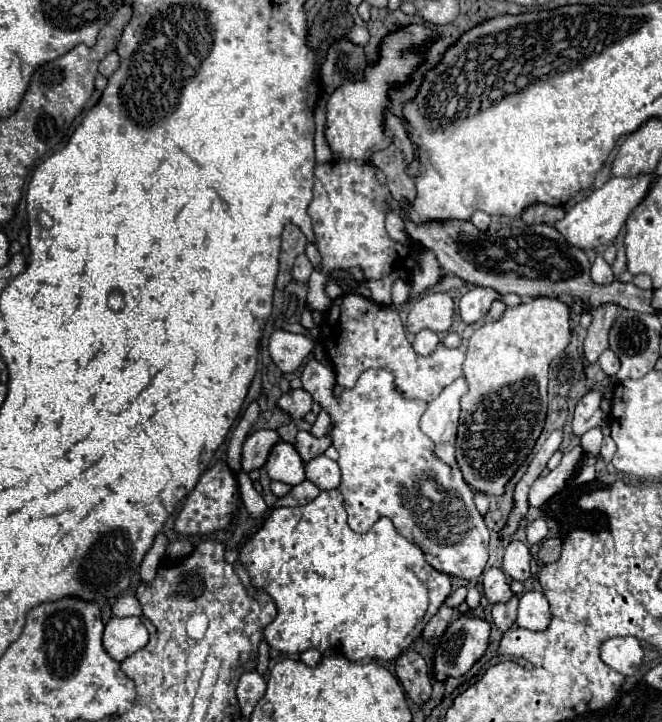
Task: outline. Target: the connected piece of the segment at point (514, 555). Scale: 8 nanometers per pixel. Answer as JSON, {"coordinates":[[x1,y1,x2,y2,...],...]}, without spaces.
{"coordinates":[[512,541,506,547,502,569,516,581,526,581,530,577,530,553,522,541]]}

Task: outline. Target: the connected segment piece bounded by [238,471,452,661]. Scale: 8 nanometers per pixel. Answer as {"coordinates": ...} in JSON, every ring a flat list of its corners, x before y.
{"coordinates":[[240,471,238,473,238,485,240,485,240,495,242,495,242,503,246,505,248,513,256,519,262,521,262,527,260,531,250,539,250,543,246,543,240,551,240,563,244,565,244,569,248,571,250,579,252,579,252,585,264,593,268,593,274,603,276,603,276,609,278,609,278,615,276,619,266,625,264,629,264,639,270,647,282,651,282,653,302,653,302,651,308,651,308,649,318,649,320,653,332,653,332,651,340,651,342,657,350,659,350,661,362,661,362,659,384,659,384,661,390,661,390,659,396,659,402,651,406,651,410,647,410,643,422,633,422,629,426,627,426,623,432,619,432,615,440,609,440,605,446,601,446,597,450,595,450,577,444,575,444,573,438,573,436,569,432,569,426,559,424,559,424,553,420,551,418,545,406,541,402,535,396,533,394,525,390,519,380,519,372,531,360,535,360,533,354,533,348,523,346,523,346,511,344,511,344,501,342,501,342,493,338,489,332,489,332,491,322,491,314,501,306,503,306,505,298,505,298,507,270,507,266,505,266,501,260,497,260,493,254,489,254,485,250,483,250,477]]}

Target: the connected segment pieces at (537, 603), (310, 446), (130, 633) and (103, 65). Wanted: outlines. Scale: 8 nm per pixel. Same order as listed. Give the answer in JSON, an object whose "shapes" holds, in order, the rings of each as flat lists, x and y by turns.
{"shapes":[[[526,591,520,597,520,607,518,607,518,619,516,625,524,629,534,629,534,631,544,631,550,625,550,607,548,599,540,591]],[[298,431,298,435,296,435,296,451,300,453,300,457,302,457,304,463,308,463,314,457,322,455,330,445,332,445,330,437,318,439,318,437,310,435,308,431]],[[112,617,104,629,104,649,116,661,124,661,148,643,148,631,138,617]],[[112,51,112,53,108,53,108,55,100,61,98,71,100,71,104,77,110,77,110,75,118,69,118,65,120,65,120,57,118,57,116,51]]]}

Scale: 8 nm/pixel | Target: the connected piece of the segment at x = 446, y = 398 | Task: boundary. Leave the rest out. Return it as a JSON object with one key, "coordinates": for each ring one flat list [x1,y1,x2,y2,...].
{"coordinates":[[458,377,454,383,446,385,442,393,428,403,426,413,420,419,420,429,436,443,436,455,454,465,454,445,456,445,456,427,460,417,460,397,468,391,468,381]]}

